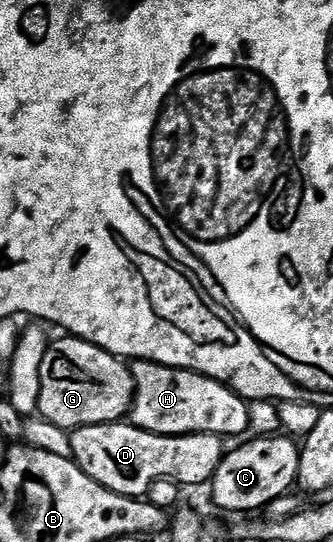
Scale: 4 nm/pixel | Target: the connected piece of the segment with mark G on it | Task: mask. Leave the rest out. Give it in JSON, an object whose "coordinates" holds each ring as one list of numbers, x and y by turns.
{"coordinates":[[60,337,64,338,55,339,42,360,39,417,69,432,80,426,121,421,136,397,129,363,81,338]]}

